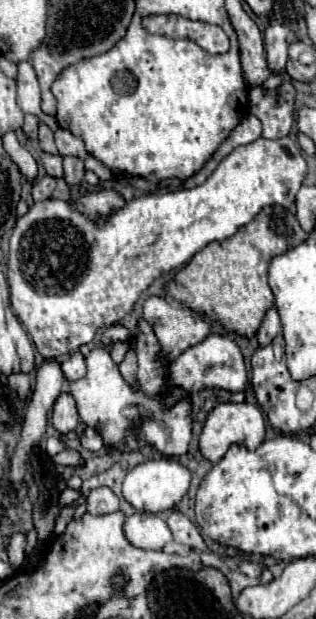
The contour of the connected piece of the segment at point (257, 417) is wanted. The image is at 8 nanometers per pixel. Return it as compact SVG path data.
M226 402L226 404L218 404L206 418L204 422L204 430L200 434L200 452L202 456L206 456L210 462L218 462L230 444L240 442L244 446L248 446L250 450L254 450L256 446L262 444L264 440L264 430L266 430L266 420L264 414L260 410L260 406L242 402L242 404L234 404L234 402Z

